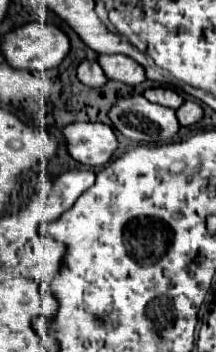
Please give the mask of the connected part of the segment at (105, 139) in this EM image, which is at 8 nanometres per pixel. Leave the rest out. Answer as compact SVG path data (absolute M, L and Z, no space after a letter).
M75 122L63 128L69 154L85 166L105 166L119 142L115 130L103 122Z

